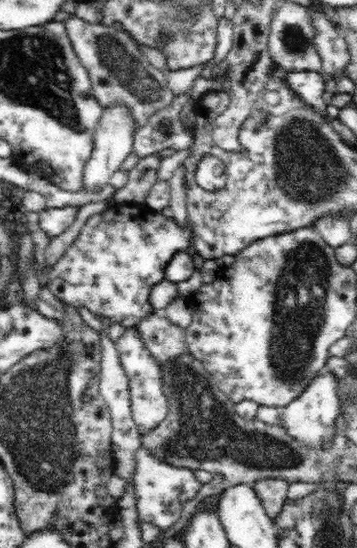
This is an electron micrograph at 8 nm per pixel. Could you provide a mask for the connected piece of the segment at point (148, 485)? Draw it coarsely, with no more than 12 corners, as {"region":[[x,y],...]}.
{"region":[[141,446],[130,478],[141,522],[162,531],[203,486]]}

